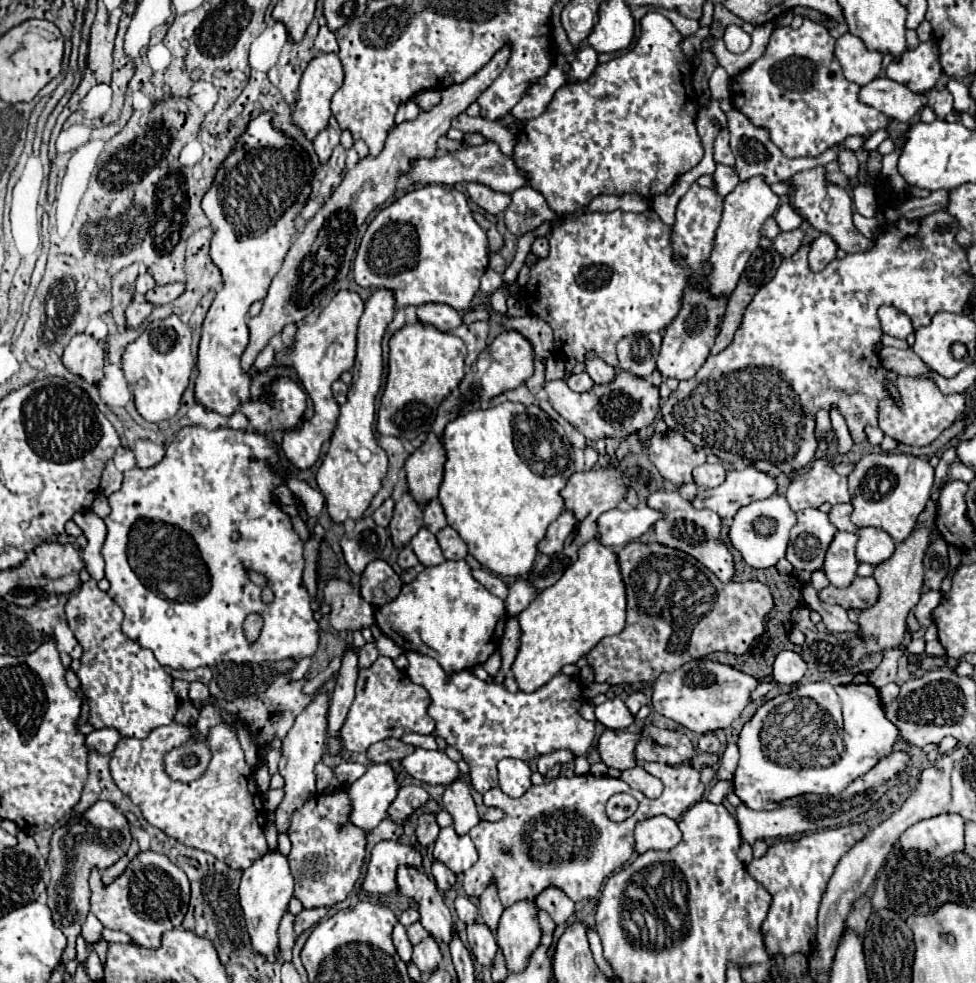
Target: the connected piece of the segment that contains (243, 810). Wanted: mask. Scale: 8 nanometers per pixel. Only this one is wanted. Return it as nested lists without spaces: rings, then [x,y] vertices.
[[[173,721],[169,725],[155,727],[147,739],[127,739],[121,737],[119,731],[105,727],[89,733],[85,741],[91,749],[103,755],[109,755],[115,749],[111,753],[111,775],[117,787],[141,809],[149,825],[189,847],[215,855],[231,869],[243,871],[267,851],[267,841],[263,835],[267,811],[255,781],[255,771],[245,763],[245,755],[233,727],[219,723],[211,727],[203,739],[211,751],[207,771],[191,783],[171,779],[165,773],[165,755],[195,737],[195,725],[181,725]]]

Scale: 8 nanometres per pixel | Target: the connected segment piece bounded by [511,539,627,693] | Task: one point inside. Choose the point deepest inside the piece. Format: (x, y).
(565, 622)

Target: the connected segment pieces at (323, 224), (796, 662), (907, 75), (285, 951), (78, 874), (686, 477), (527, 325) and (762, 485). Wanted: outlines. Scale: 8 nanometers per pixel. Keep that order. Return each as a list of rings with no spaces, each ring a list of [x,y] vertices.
[[[503,47],[493,55],[493,59],[473,77],[465,79],[463,83],[449,85],[447,89],[441,91],[443,101],[435,105],[427,113],[419,113],[415,121],[407,121],[397,125],[395,129],[389,131],[385,149],[381,151],[379,157],[365,157],[361,159],[353,169],[349,169],[341,181],[341,185],[335,189],[331,199],[325,201],[325,205],[315,213],[315,217],[307,223],[303,233],[297,235],[295,243],[291,245],[283,267],[275,275],[269,293],[263,301],[263,311],[257,317],[249,319],[249,345],[241,357],[241,367],[249,371],[255,363],[255,357],[259,351],[269,343],[269,339],[277,333],[283,331],[285,325],[289,323],[299,323],[305,319],[307,313],[317,309],[321,301],[333,291],[333,285],[337,281],[337,275],[345,269],[349,271],[351,259],[355,255],[355,235],[359,225],[367,219],[367,215],[383,205],[389,197],[395,195],[397,183],[407,171],[411,171],[411,163],[415,159],[431,159],[435,157],[437,151],[437,139],[447,133],[451,127],[451,119],[455,119],[459,113],[463,113],[477,97],[501,75],[501,71],[507,65],[507,59],[511,55],[511,47]]]
[[[781,651],[773,665],[773,679],[779,685],[793,685],[805,675],[805,671],[807,671],[807,663],[799,653]]]
[[[927,41],[917,49],[907,49],[899,59],[887,65],[885,73],[889,79],[907,85],[915,93],[927,93],[941,77],[937,43]]]
[[[287,911],[279,923],[279,949],[281,949],[281,955],[285,961],[291,959],[291,949],[293,949],[295,937],[297,937],[293,931],[293,921],[295,921],[295,915],[291,915]]]
[[[97,801],[87,813],[73,815],[61,829],[55,829],[51,835],[51,851],[47,855],[47,865],[51,871],[51,879],[47,885],[47,905],[51,907],[53,921],[67,937],[67,947],[61,955],[61,961],[75,959],[75,939],[81,933],[81,925],[89,913],[89,875],[93,869],[107,869],[115,865],[129,849],[131,833],[127,819],[109,803]]]
[[[667,431],[663,435],[651,435],[647,441],[647,451],[651,463],[659,469],[663,479],[675,483],[677,487],[693,483],[691,471],[705,463],[705,449],[695,447],[683,435]]]
[[[527,315],[527,317],[519,317],[519,319],[507,319],[505,321],[505,329],[515,329],[519,333],[523,333],[535,349],[535,357],[537,359],[547,359],[551,357],[551,347],[555,343],[551,325],[535,315]]]
[[[745,467],[743,471],[729,471],[725,483],[717,489],[701,491],[693,505],[697,509],[711,509],[721,519],[731,519],[743,505],[767,499],[775,491],[777,483],[773,477],[757,471],[755,467]]]

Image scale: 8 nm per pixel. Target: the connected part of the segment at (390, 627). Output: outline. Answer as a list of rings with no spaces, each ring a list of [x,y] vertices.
[[[445,561],[435,567],[425,567],[413,583],[403,585],[395,601],[375,611],[375,621],[403,651],[429,655],[447,673],[457,673],[483,665],[497,651],[507,611],[505,601],[491,595],[473,579],[465,561]]]

